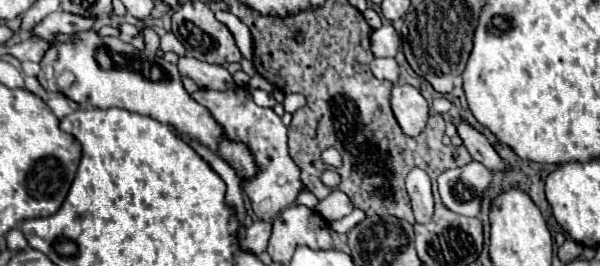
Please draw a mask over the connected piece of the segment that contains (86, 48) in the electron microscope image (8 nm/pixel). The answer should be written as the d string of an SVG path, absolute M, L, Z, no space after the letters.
M92 30L78 32L72 36L56 36L56 44L42 58L42 72L46 74L46 78L39 75L38 80L44 90L62 92L78 104L88 102L102 110L116 106L150 116L212 148L226 162L230 162L238 176L256 174L250 150L244 144L228 142L224 138L220 126L214 122L210 112L202 108L198 102L194 102L190 94L184 90L176 64L158 58L148 50L136 50L128 42L114 36L100 38Z

